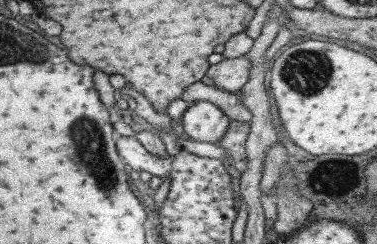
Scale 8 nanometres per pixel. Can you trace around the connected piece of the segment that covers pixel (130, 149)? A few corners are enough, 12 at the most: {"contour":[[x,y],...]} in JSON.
{"contour":[[114,137],[117,155],[131,170],[163,176],[168,162],[132,137]]}

